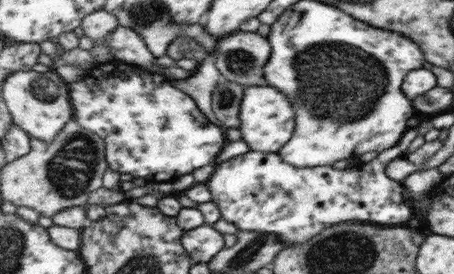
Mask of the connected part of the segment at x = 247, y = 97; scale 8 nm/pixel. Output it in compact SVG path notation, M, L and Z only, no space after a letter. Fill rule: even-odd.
M247 87L243 89L243 96L238 108L240 140L246 143L249 151L274 152L289 141L295 127L295 112L293 105L285 93L271 87Z

